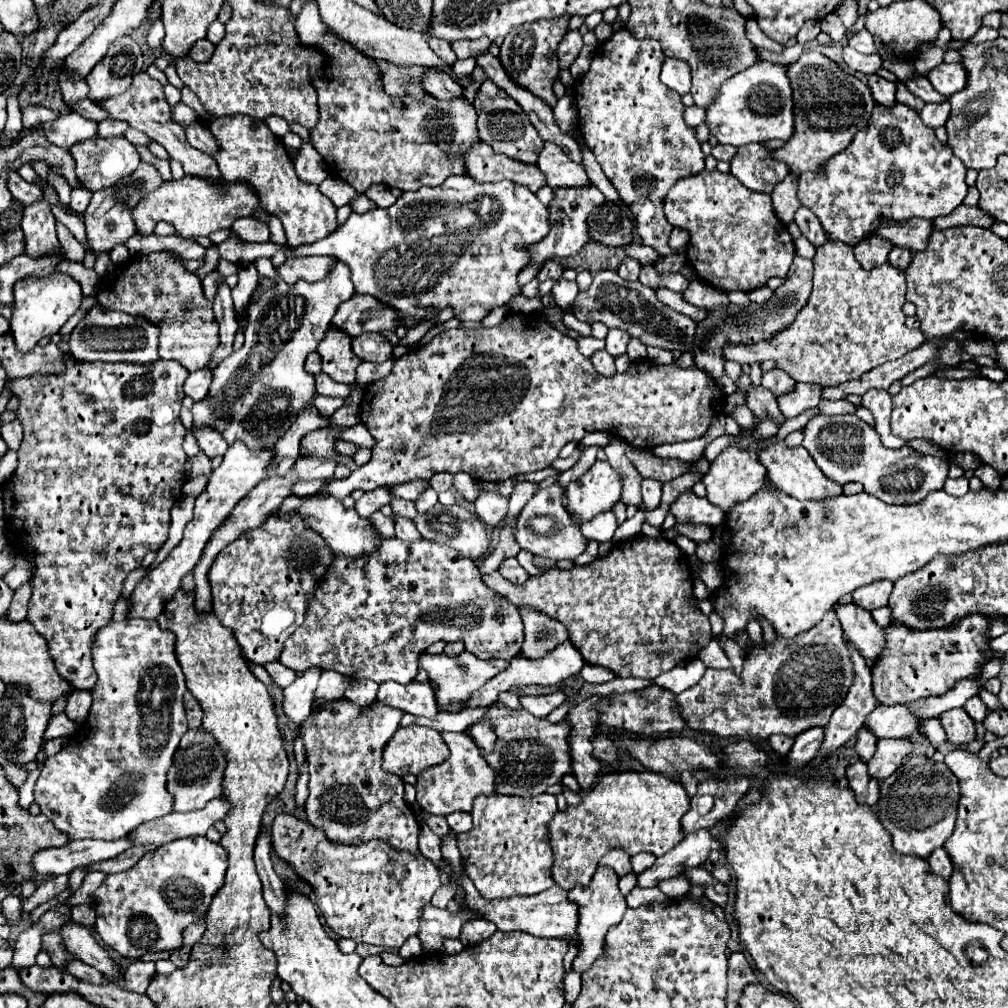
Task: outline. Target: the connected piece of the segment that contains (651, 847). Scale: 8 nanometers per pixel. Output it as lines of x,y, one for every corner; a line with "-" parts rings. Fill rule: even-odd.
610,772
598,778
596,788
590,792
582,792
582,804
576,808
568,808
566,812
556,812
550,822
550,844
554,852
552,874
558,886
570,890
574,884
590,884
600,858
612,848
622,848
630,856
638,852
652,852
654,856
662,856
678,842
684,840
682,832
682,816
690,810
690,796
680,782
674,782
656,772

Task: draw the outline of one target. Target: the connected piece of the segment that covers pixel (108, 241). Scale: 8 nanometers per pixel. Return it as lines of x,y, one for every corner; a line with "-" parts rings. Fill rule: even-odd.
140,162
140,166
130,174
126,176
124,180
120,180
118,184
114,184
112,188
108,190
100,190
100,192
94,192
92,194
92,202
90,206
86,208
84,212
84,228
86,228
86,244
88,244
88,250
94,252
96,256
100,252
112,252
114,246
118,244
124,244
130,236
136,234
136,226
132,224
132,208
152,190
156,190
160,184
162,184
162,176
160,172
148,164
148,162

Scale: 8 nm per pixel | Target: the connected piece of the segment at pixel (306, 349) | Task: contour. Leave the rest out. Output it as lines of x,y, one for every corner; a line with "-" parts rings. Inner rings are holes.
336,260
332,270
316,284
298,280
294,286
288,286
282,280
278,280
278,288
254,296
248,308
248,328
244,330
244,346
238,352
232,352
220,364
220,368
212,370
214,380
210,394
192,406
194,426
212,426
220,430
230,444
234,440
242,440
244,444
256,450
272,448
276,440
284,434
284,426
270,428
268,432
258,434
254,432
254,428
246,424
250,424
250,420
256,418
256,406
264,398
288,394
288,416
296,416
296,412
304,404
308,404
308,400
314,398
314,376
310,376
304,370
304,360
310,352
316,350
316,346
324,338
336,308
352,296
354,286
350,280
350,268
340,260
-
278,328
288,330
286,340
272,334
274,330
278,332
-
242,376
246,376
246,382
242,382

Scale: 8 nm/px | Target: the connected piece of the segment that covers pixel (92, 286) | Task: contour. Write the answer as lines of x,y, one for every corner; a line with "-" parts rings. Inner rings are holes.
68,259
60,261
54,272
62,272
74,278
80,284
82,293
85,296
95,294
98,291
100,282
102,282
94,269
86,268
82,262
74,262

